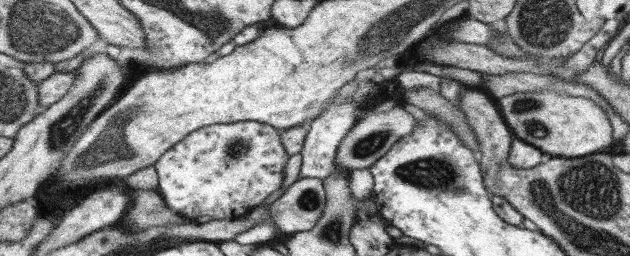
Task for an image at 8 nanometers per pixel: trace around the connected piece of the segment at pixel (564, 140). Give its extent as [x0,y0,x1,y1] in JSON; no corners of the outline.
[497,91,614,158]

